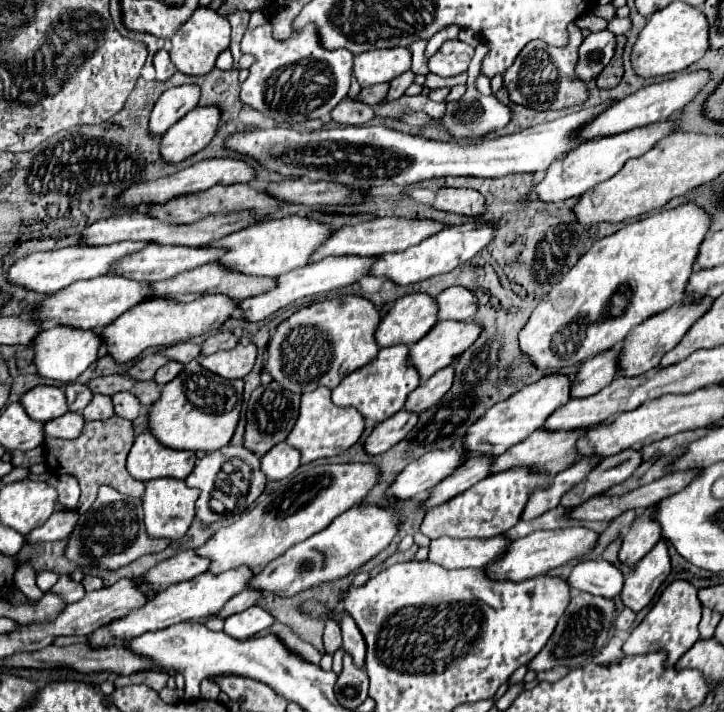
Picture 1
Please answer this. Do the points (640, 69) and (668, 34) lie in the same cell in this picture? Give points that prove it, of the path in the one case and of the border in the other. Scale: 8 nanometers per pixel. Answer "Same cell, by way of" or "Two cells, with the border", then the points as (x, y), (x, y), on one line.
Same cell, by way of (657, 54)

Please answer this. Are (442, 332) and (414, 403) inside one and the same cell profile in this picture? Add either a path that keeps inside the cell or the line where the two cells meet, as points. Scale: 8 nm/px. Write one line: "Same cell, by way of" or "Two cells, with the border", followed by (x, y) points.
Two cells, with the border (420, 382), (425, 382), (427, 379), (430, 379), (437, 371), (439, 371), (439, 369), (444, 369), (445, 367), (454, 364)

